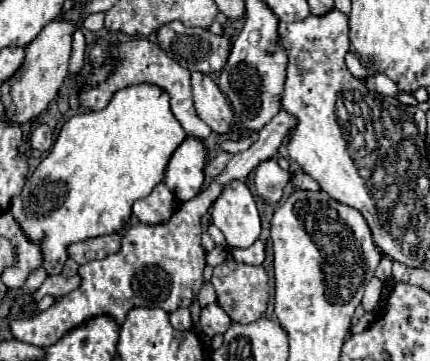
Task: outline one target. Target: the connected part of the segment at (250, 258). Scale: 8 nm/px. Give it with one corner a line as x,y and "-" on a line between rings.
256,240
250,248
232,248
230,258
236,262
242,262
242,264
260,266
264,262
264,244
260,240

